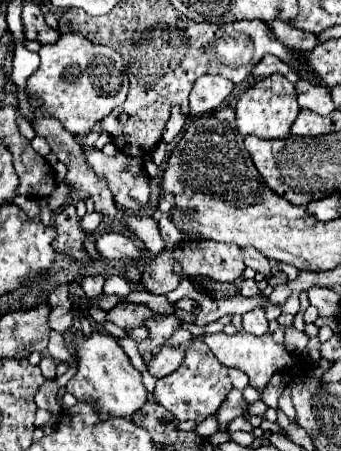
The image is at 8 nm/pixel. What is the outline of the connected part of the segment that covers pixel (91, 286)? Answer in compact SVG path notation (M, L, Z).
M86 276L86 278L82 278L80 286L82 286L82 290L84 290L84 294L86 294L88 298L94 298L94 300L96 300L96 298L102 296L104 278L102 278L102 276Z

